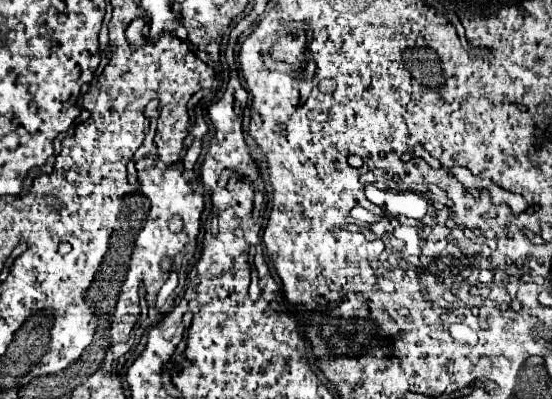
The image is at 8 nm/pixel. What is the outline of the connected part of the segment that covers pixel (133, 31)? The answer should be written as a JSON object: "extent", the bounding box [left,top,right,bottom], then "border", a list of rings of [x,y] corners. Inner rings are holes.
{"extent":[128,20,146,46],"border":[[[136,20],[136,22],[132,22],[132,26],[128,26],[128,42],[132,44],[132,46],[140,46],[142,42],[146,42],[144,40],[144,36],[140,36],[140,30],[142,30],[142,20]]]}

